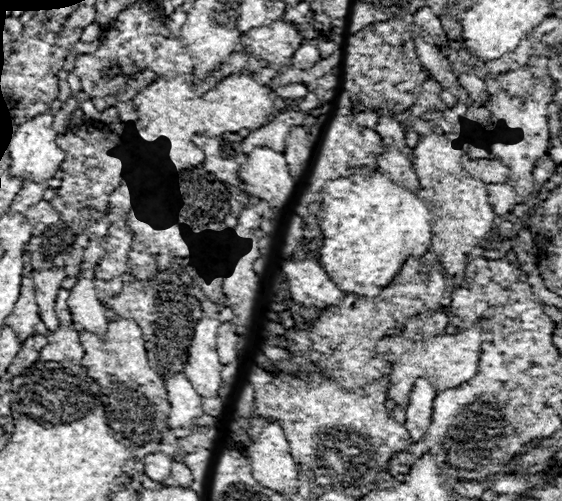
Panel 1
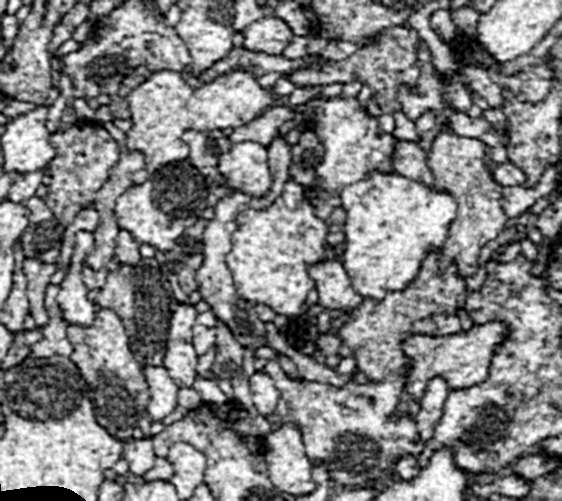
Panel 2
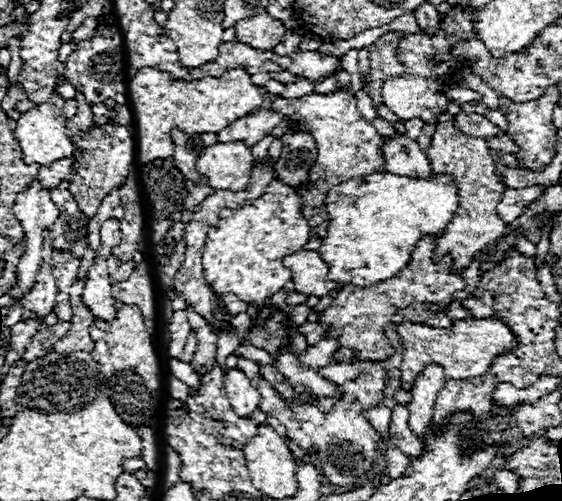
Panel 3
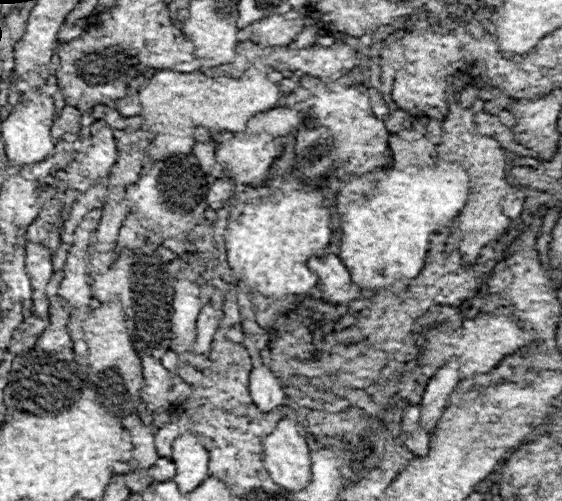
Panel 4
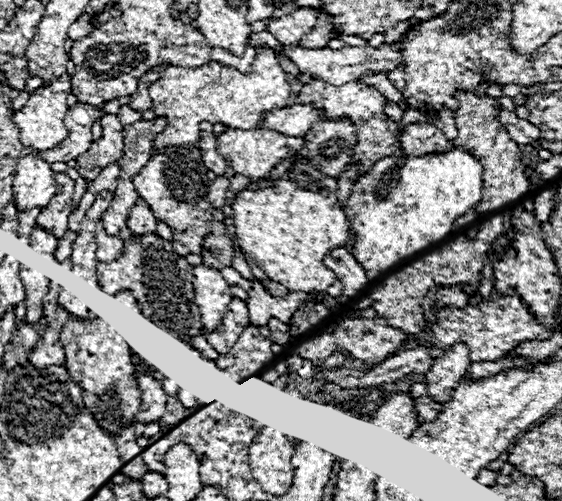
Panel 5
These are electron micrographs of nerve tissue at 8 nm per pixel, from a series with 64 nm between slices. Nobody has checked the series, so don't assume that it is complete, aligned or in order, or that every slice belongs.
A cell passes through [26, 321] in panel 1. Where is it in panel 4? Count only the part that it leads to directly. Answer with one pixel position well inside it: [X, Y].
[16, 287]

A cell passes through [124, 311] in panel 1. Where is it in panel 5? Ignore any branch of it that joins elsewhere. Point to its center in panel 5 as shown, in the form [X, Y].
[159, 276]

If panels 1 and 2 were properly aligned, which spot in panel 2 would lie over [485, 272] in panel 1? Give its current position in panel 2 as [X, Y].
[496, 275]

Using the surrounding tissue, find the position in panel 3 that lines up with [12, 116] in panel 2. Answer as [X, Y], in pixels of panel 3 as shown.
[24, 114]

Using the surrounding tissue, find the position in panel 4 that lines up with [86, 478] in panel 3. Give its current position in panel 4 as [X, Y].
[76, 483]

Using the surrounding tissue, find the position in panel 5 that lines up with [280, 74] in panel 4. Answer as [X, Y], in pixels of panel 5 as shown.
[289, 74]

